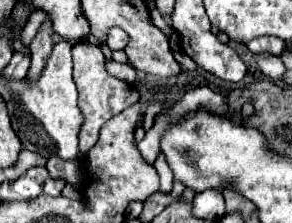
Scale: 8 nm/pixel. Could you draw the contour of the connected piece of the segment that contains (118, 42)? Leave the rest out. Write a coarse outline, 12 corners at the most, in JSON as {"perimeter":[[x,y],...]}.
{"perimeter":[[121,28],[107,32],[105,44],[111,50],[123,50],[127,46],[127,34]]}

